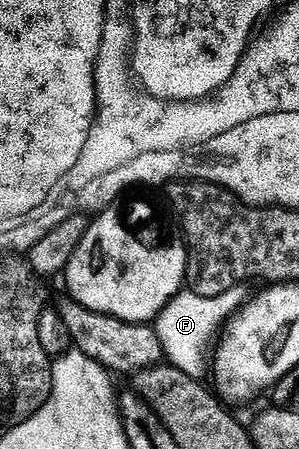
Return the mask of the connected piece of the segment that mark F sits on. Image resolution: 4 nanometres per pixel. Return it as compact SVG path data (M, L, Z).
M246 285L234 286L229 288L229 292L212 298L197 296L190 292L176 294L153 322L163 345L166 361L193 379L206 379L207 353L211 350L211 341L219 329L220 331L224 329L223 321L233 319L247 305L249 301L247 290Z

